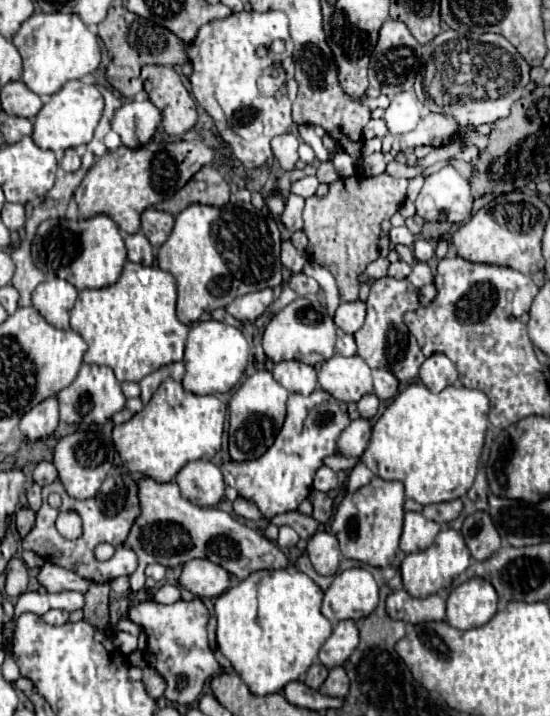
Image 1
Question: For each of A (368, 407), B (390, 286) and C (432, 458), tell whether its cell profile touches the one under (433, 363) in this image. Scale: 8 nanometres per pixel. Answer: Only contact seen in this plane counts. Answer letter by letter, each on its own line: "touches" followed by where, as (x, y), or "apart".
A: apart
B: touches (419, 369)
C: touches (435, 392)

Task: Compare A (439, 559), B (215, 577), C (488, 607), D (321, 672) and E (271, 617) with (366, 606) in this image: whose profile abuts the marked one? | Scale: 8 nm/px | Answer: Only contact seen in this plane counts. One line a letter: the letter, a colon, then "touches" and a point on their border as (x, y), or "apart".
A: apart
B: apart
C: apart
D: apart
E: touches (321, 611)

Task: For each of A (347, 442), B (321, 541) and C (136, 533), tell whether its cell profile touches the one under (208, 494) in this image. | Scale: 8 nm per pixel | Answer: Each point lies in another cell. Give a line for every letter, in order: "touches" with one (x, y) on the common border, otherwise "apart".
A: apart
B: apart
C: touches (189, 500)

